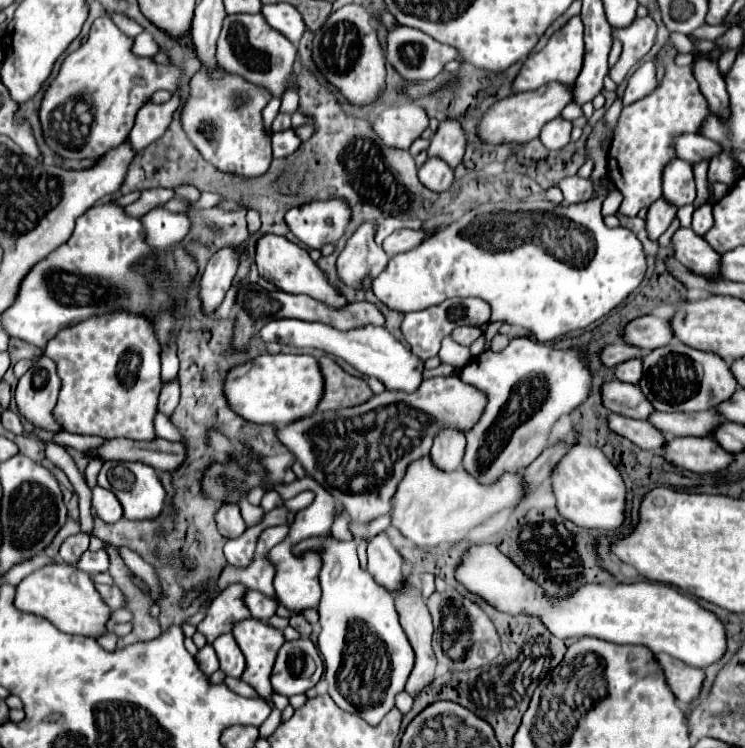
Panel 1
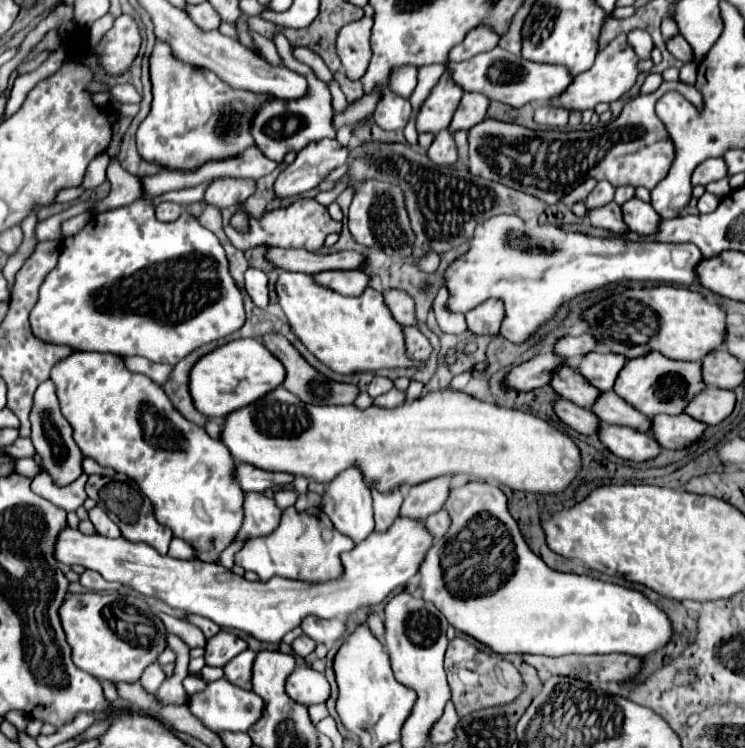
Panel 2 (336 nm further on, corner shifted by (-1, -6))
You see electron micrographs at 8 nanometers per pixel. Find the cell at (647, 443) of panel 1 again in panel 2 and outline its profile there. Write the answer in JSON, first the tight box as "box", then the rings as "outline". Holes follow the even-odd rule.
{"box":[554,398,598,434],"outline":[[[560,398],[554,402],[554,412],[564,424],[568,424],[570,428],[574,428],[580,434],[596,434],[598,432],[598,418],[588,408],[580,408],[580,406],[572,404],[570,400]]]}

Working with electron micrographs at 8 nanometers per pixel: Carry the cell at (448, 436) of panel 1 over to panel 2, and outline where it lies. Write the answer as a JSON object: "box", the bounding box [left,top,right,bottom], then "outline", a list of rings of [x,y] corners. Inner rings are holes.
{"box":[400,476,450,522],"outline":[[[440,476],[412,486],[404,498],[400,516],[424,522],[430,514],[442,510],[446,496],[450,492],[450,480],[450,476]]]}

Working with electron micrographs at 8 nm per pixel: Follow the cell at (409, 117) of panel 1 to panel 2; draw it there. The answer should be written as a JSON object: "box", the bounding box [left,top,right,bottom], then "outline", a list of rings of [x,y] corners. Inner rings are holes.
{"box":[416,72,462,132],"outline":[[[446,72],[440,78],[440,82],[434,86],[430,96],[420,108],[418,120],[416,120],[416,130],[418,132],[440,132],[450,126],[450,120],[460,104],[462,98],[462,88],[454,84],[454,80],[446,80]]]}

